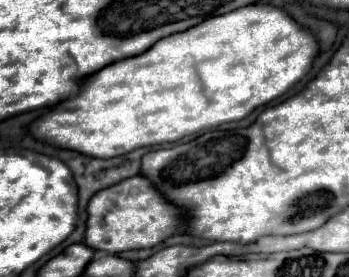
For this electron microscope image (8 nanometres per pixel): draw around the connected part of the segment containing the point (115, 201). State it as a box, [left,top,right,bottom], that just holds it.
[84,176,182,254]

